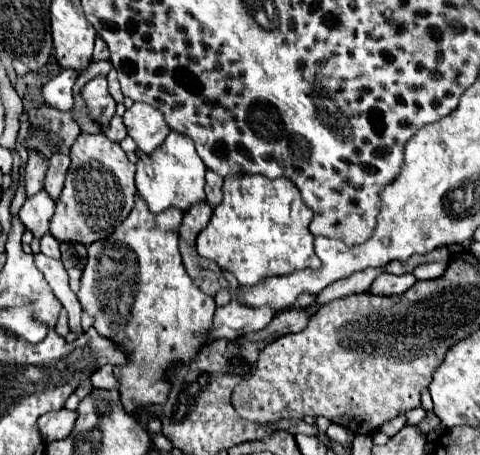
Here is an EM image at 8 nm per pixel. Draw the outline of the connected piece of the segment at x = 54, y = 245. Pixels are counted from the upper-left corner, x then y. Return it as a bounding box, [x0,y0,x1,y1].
[40,233,60,259]

